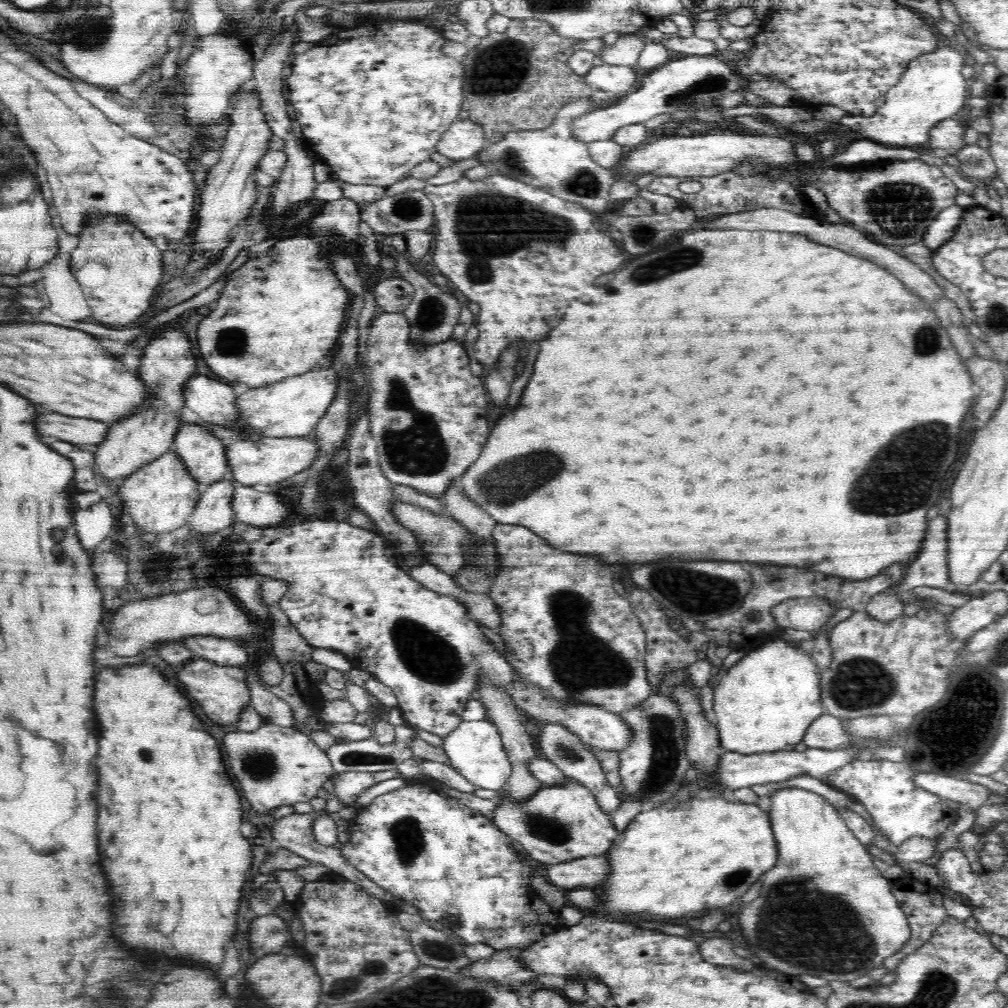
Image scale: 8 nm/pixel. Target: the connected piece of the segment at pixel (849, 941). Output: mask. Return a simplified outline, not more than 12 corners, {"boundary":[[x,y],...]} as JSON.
{"boundary":[[764,799],[778,845],[738,915],[768,968],[852,982],[909,922],[840,809]]}

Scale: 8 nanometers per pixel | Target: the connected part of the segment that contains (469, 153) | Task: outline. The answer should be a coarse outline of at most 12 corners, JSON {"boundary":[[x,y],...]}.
{"boundary":[[456,119],[436,151],[456,162],[488,144],[482,126]]}

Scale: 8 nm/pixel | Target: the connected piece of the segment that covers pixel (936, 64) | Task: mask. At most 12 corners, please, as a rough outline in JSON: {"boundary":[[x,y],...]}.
{"boundary":[[965,55],[914,58],[871,117],[840,124],[917,152],[967,102]]}

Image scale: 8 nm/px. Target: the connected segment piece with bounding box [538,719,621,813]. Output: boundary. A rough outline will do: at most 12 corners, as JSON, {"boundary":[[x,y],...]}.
{"boundary":[[555,722],[539,734],[542,754],[591,790],[604,812],[620,806],[593,748]]}

